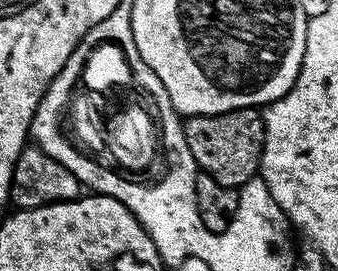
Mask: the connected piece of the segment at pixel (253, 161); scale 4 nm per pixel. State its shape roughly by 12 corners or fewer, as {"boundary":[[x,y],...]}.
{"boundary":[[257,108],[188,117],[195,166],[239,190],[259,172]]}

